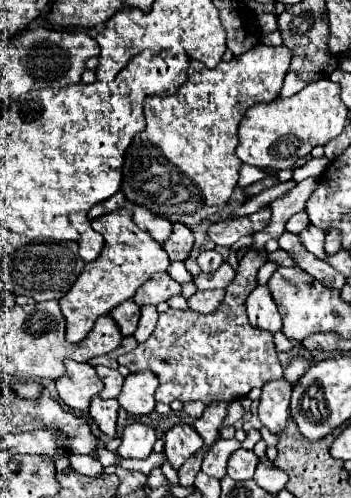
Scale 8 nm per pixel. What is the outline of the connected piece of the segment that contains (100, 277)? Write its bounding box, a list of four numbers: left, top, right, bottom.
[58,208,170,344]

